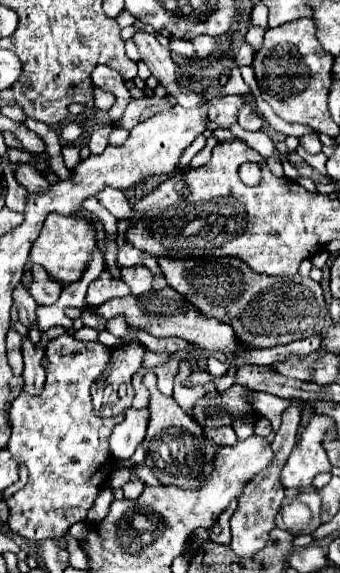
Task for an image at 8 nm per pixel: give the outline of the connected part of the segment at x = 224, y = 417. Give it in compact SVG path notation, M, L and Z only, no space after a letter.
M234 383L230 389L216 393L214 397L200 397L190 411L190 417L204 429L224 425L232 427L234 419L256 423L258 413L252 407L252 393L254 391L246 385Z

